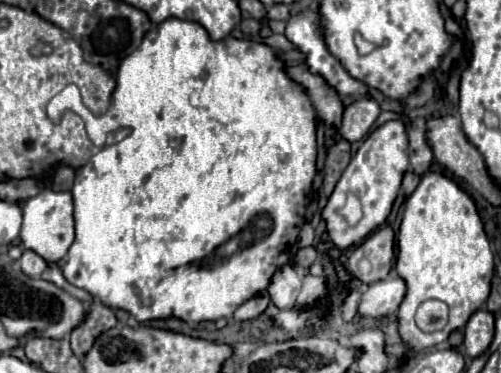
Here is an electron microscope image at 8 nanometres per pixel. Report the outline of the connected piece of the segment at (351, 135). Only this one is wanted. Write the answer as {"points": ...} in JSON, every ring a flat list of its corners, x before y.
{"points":[[373,99,353,101,343,111,339,135,343,139,347,139,349,143,363,139,369,133,369,129,375,123,375,119,379,117,379,113,381,113,381,109,379,109,377,101,373,101]]}

